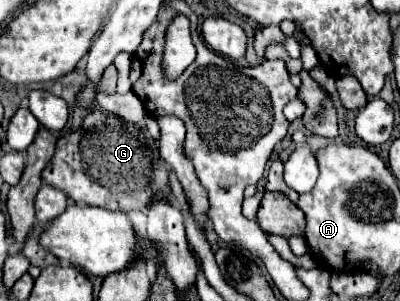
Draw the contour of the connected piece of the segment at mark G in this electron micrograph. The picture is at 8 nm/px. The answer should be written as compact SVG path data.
M92 110L84 118L78 144L76 138L76 132L58 138L54 156L42 174L46 184L64 190L76 204L130 212L142 210L154 194L170 194L168 166L146 132L118 120L114 114Z

